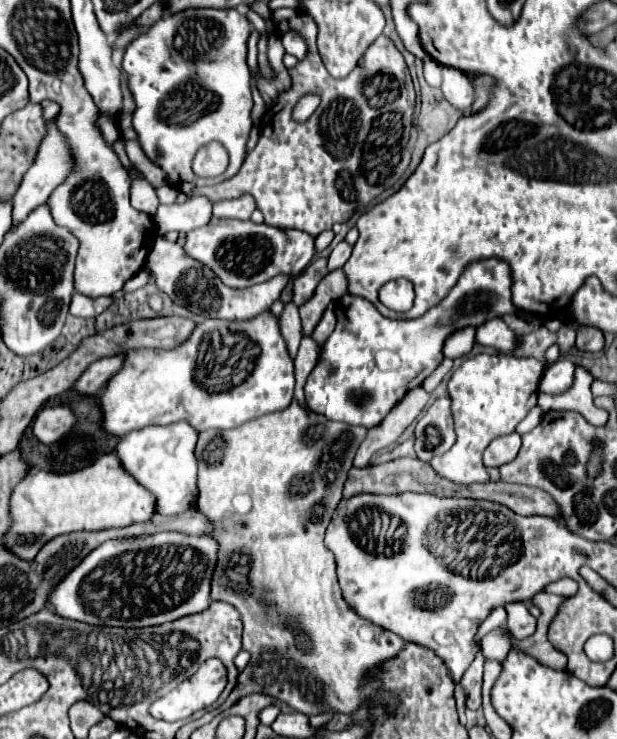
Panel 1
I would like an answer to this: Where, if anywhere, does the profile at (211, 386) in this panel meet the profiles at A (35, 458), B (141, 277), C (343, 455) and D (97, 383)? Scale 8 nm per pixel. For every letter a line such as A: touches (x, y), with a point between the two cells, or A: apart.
A: touches (101, 419)
B: apart
C: touches (265, 413)
D: touches (110, 376)

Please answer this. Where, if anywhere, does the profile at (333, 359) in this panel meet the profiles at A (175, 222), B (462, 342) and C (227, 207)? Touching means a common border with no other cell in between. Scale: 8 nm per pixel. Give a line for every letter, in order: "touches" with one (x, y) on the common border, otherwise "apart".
A: apart
B: touches (450, 335)
C: apart

